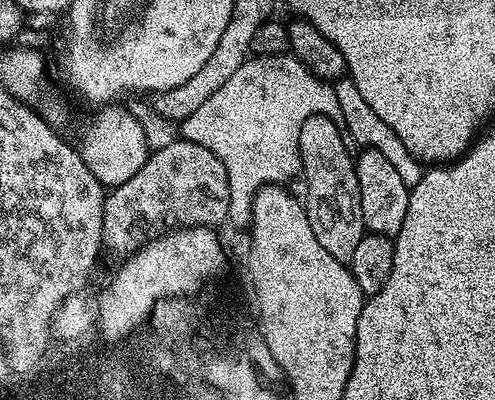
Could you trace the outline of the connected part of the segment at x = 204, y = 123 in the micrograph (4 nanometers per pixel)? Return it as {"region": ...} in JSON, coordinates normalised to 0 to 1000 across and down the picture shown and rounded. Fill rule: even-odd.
{"region":[[[580,130],[545,143],[511,138],[499,145],[412,260],[364,310],[366,343],[374,353],[420,370],[453,410],[463,455],[463,563],[499,573],[507,550],[507,510],[525,468],[580,458],[608,433],[606,325],[616,300],[642,285],[679,303],[689,325],[697,323],[673,213],[622,180],[602,145]]]}

